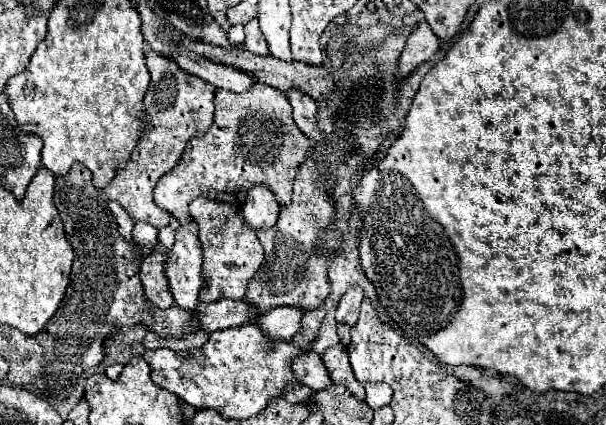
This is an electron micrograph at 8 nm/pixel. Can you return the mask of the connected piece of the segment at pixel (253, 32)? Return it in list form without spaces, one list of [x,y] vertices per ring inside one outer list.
[[[249,20],[245,24],[245,42],[243,42],[243,48],[247,48],[253,54],[259,54],[259,56],[269,56],[267,42],[265,42],[261,30],[259,30],[257,20]]]

